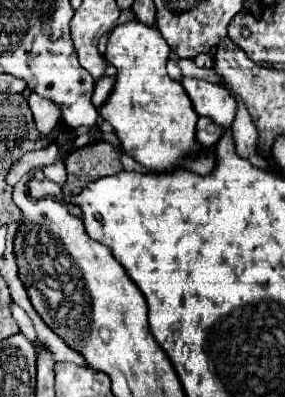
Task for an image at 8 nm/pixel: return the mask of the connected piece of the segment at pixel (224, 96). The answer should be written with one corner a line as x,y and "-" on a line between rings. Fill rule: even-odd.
181,79
181,85
187,91
197,115
205,115
221,127
229,127
233,123
237,103
225,87
205,79

